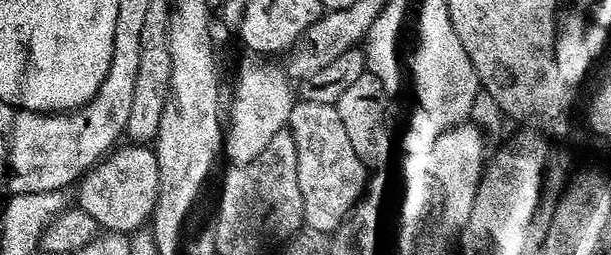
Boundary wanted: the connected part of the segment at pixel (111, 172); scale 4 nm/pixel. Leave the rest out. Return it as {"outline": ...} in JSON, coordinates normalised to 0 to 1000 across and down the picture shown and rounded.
{"outline":[[[205,561],[119,686],[116,792],[137,839],[141,867],[203,886],[245,796],[250,675],[260,651],[255,592],[236,561]]]}

